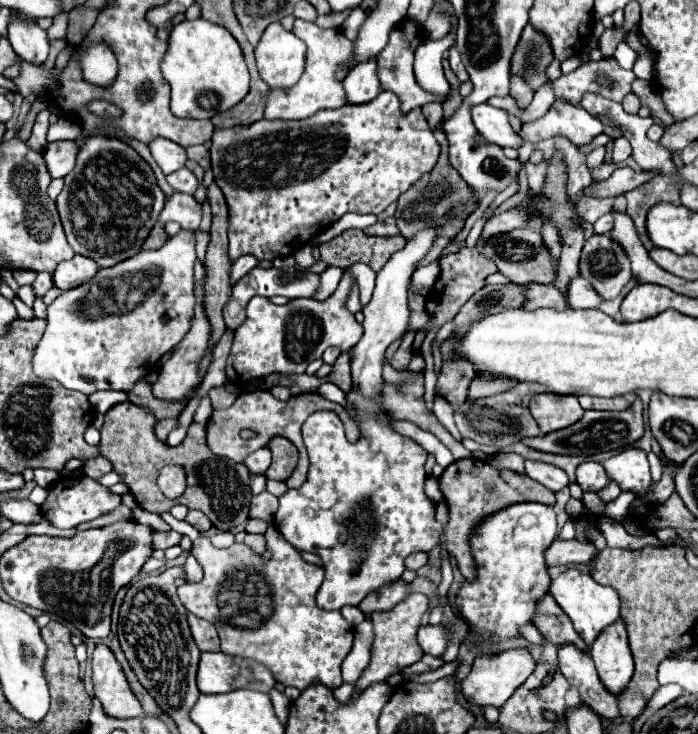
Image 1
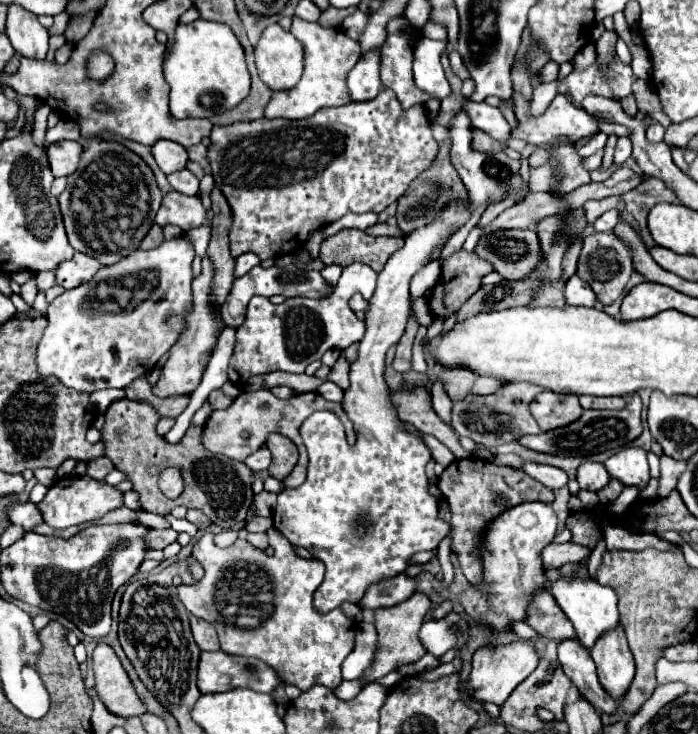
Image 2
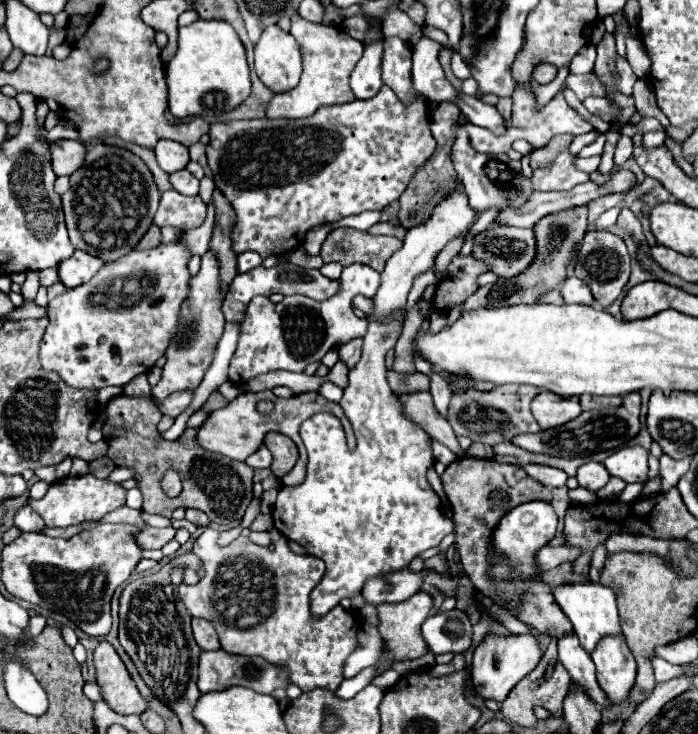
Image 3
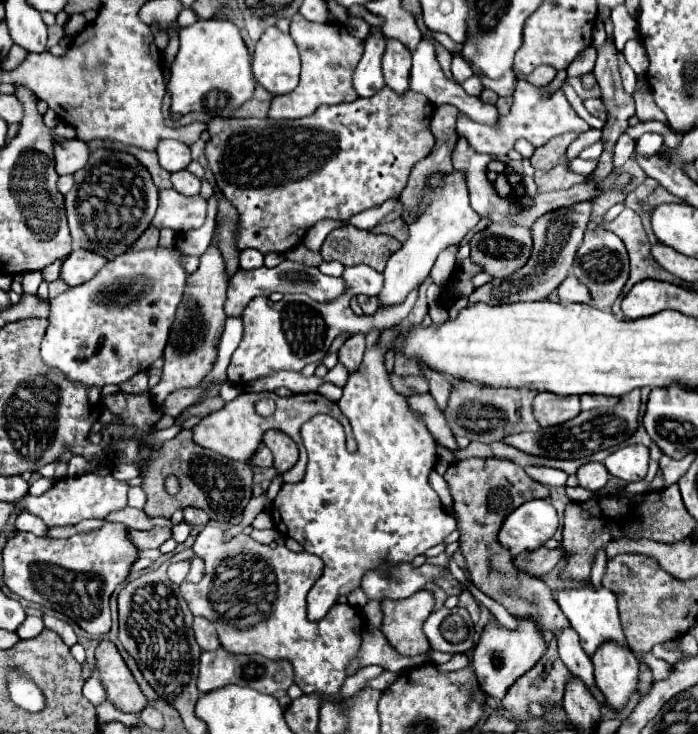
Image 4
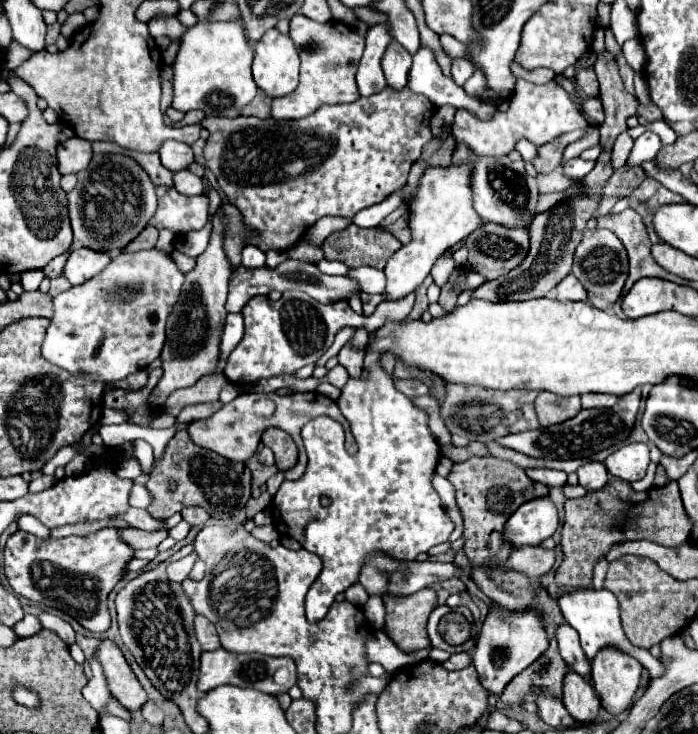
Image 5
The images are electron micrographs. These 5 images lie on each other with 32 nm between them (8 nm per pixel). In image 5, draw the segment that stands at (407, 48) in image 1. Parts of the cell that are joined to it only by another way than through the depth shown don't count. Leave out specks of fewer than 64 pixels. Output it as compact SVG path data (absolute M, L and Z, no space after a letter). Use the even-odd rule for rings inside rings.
M392 40L382 58L382 70L386 74L388 86L392 86L396 90L404 88L408 82L410 66L412 66L412 54L402 44Z

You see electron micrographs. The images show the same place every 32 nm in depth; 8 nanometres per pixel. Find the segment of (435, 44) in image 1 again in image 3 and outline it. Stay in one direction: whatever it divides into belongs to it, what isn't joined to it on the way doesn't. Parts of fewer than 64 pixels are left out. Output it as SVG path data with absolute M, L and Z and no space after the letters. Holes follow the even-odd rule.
M422 36L414 46L414 66L412 66L412 86L418 94L426 96L430 102L452 102L452 84L446 80L444 70L438 62L440 44Z

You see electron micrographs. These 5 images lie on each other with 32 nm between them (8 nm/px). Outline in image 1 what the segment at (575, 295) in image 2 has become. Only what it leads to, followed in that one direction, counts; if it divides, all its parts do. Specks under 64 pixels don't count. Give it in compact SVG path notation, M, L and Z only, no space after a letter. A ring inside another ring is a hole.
M574 278L566 290L566 300L572 308L598 308L600 306L600 296L594 292L588 280L584 278Z

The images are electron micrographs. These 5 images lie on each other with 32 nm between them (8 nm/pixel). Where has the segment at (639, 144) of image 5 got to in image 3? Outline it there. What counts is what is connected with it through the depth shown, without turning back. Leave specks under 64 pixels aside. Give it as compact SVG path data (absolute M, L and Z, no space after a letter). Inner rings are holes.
M646 132L644 136L642 136L642 146L646 148L646 150L656 150L658 146L662 146L664 144L664 138L666 138L666 134L664 132Z

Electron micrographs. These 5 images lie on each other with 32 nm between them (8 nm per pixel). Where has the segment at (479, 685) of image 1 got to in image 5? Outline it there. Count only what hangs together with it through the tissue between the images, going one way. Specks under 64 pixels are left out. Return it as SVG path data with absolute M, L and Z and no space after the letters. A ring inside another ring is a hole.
M494 602L482 624L472 664L478 670L482 686L490 694L502 694L504 686L518 672L522 672L526 666L530 666L546 648L548 648L548 634L546 634L544 622L542 622L542 614L536 608L508 610L502 604ZM496 652L502 652L500 660L494 660Z

